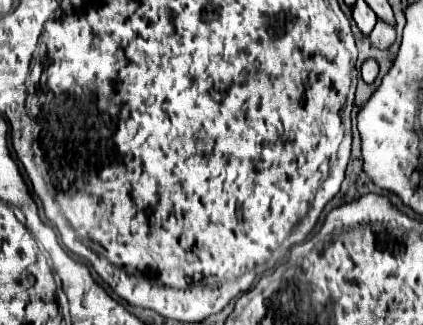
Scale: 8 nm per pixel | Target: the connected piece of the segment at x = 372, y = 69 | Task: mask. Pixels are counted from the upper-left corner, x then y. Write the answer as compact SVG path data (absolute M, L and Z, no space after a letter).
M368 59L364 65L362 65L362 79L370 85L374 83L374 79L378 77L378 63L374 59Z

